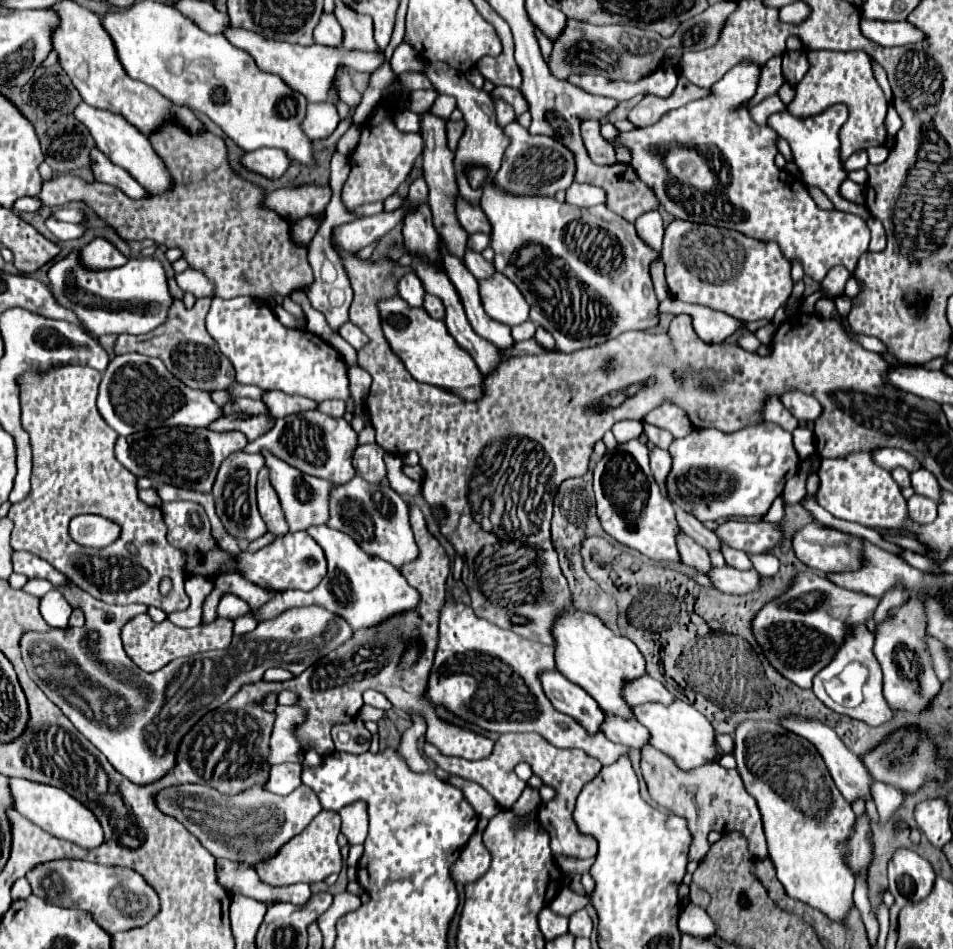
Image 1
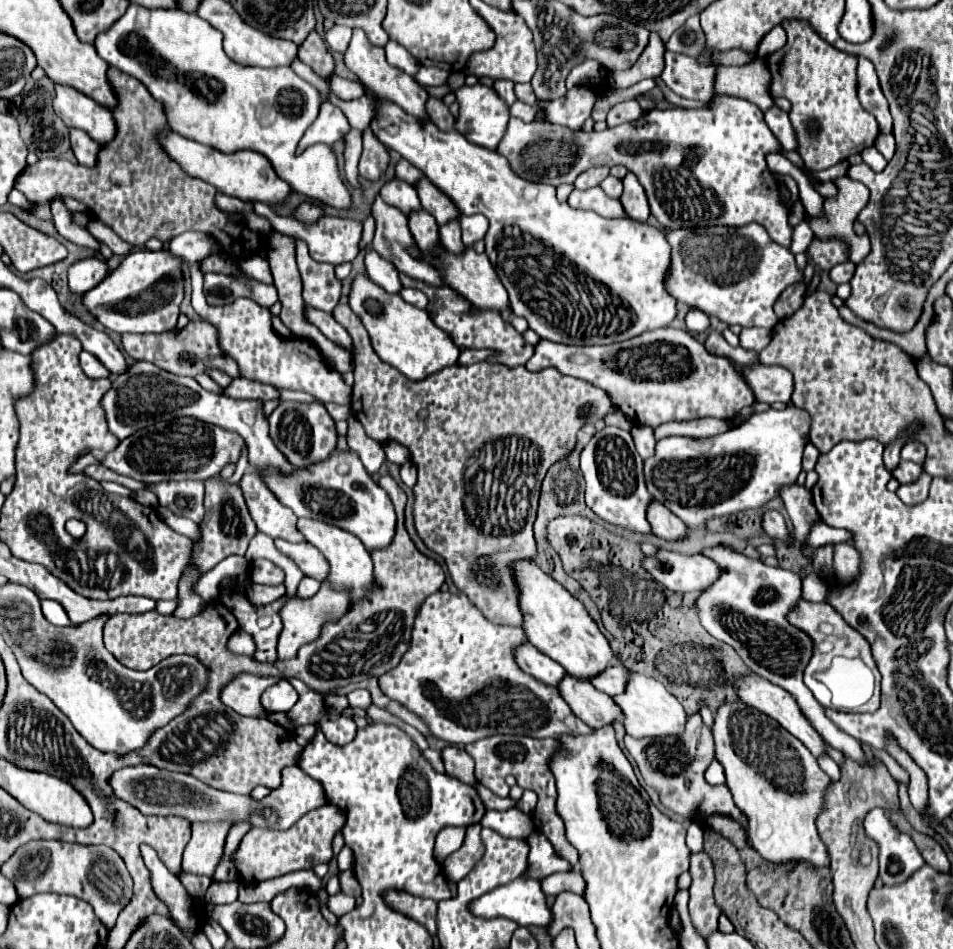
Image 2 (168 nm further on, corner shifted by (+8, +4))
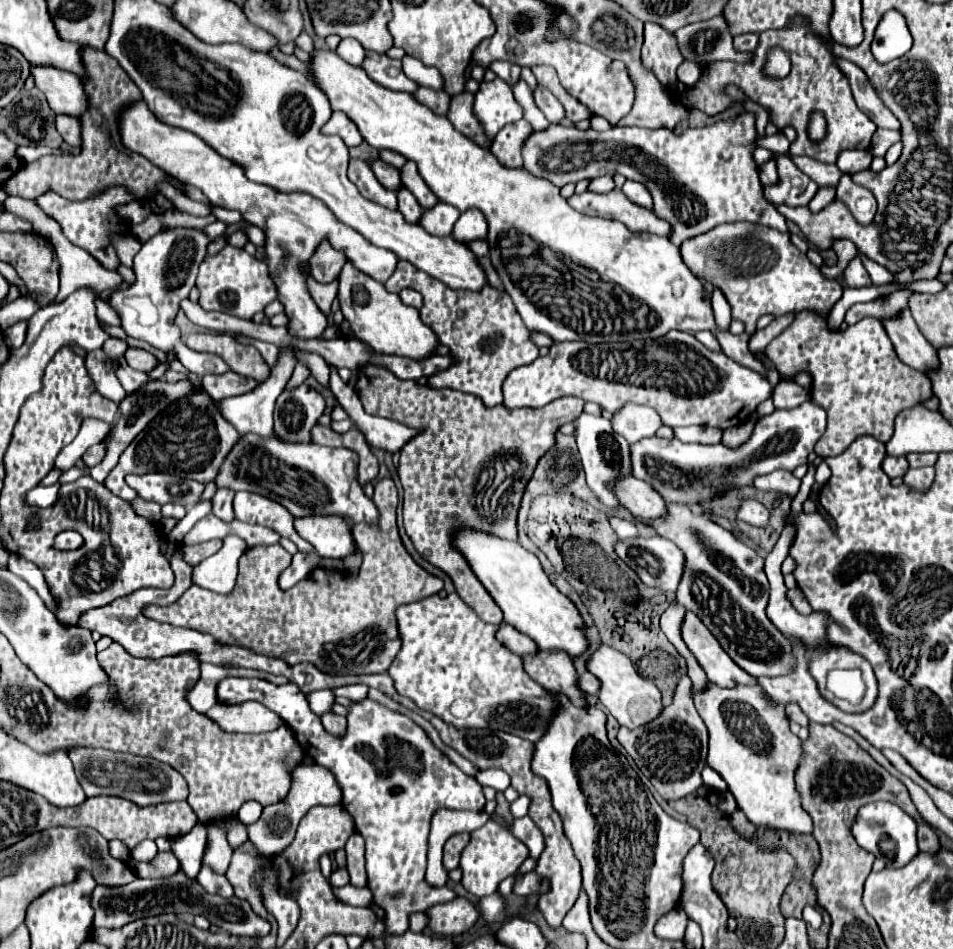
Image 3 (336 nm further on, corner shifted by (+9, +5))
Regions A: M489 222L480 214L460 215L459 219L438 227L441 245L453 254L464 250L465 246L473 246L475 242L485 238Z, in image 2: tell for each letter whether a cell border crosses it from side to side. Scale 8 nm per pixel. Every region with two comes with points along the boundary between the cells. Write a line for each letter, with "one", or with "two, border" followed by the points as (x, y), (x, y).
A: two, border (459, 219), (460, 238), (464, 247)

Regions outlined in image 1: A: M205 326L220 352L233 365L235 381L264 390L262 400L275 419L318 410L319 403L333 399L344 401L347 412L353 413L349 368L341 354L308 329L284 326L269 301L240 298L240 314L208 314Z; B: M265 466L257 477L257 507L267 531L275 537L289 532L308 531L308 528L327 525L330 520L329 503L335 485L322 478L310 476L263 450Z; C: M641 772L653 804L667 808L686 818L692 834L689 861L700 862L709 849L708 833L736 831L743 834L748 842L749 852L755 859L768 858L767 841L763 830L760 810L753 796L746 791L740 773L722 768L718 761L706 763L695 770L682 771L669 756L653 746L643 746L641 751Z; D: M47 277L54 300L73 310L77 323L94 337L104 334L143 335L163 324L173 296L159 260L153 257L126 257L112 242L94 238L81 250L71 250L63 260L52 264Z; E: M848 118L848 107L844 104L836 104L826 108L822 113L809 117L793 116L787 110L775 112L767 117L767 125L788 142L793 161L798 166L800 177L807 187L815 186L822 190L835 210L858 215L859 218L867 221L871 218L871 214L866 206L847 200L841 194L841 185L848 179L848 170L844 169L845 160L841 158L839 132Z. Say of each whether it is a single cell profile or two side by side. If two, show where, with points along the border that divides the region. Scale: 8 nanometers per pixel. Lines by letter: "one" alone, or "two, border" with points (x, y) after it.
A: two, border (265, 392), (271, 389), (278, 389), (284, 393), (310, 397), (319, 402)
B: two, border (265, 464), (270, 484), (278, 498), (285, 524), (289, 530)
C: one
D: two, border (81, 251), (81, 261), (93, 269), (119, 266), (129, 259)
E: one

